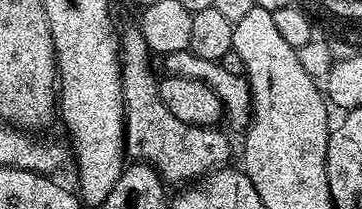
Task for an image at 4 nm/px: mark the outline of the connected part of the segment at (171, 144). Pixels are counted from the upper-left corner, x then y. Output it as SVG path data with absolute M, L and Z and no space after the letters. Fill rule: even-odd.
M133 25L125 32L120 32L119 59L121 92L125 102L126 156L130 160L153 167L169 185L189 185L224 168L229 159L230 136L217 127L187 125L179 121L179 117L173 116L167 105L163 105L163 97L159 97L157 92L159 75L153 72L153 67L149 64L151 52L147 41L143 41L140 26Z

